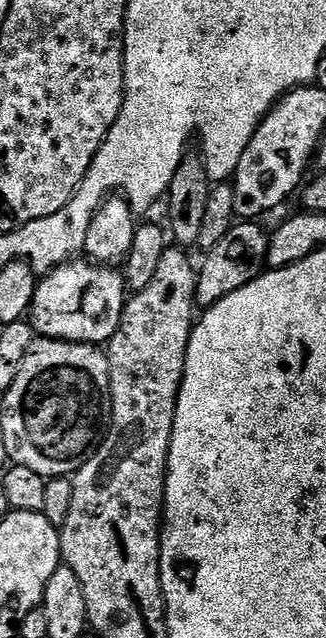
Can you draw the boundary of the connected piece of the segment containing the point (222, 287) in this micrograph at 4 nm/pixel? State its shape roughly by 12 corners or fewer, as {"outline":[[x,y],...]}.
{"outline":[[234,223],[204,253],[197,304],[213,307],[261,275],[269,236]]}

